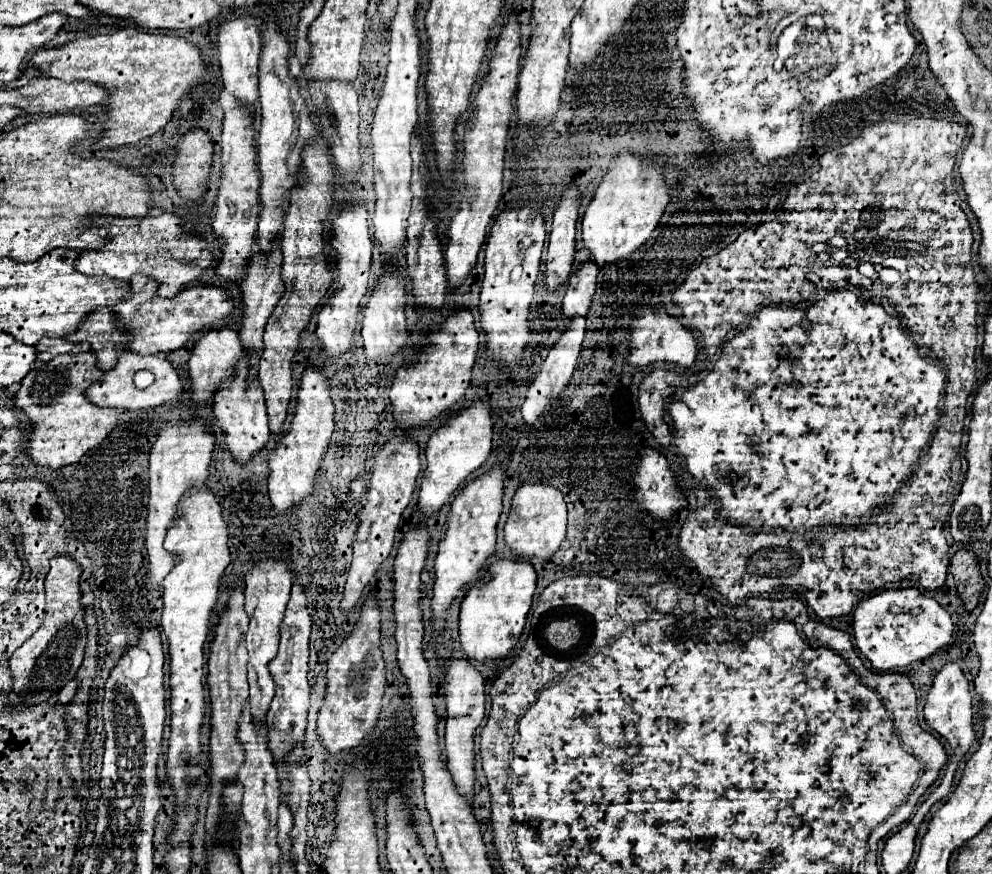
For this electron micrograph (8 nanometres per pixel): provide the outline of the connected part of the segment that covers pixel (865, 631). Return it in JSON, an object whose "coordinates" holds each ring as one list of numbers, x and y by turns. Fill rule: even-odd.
{"coordinates":[[918,588,884,590,862,600,854,610,854,640,858,650,872,662,876,670,894,670,924,660,952,640,952,618,934,600,920,594]]}

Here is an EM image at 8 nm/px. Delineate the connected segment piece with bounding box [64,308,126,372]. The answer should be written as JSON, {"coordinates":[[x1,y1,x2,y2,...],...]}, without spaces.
{"coordinates":[[110,308,92,310,76,328,76,332,64,336,64,340,68,342,88,342,102,372,110,370,116,364,118,356,126,352,122,348,122,344,126,342,124,338,126,336,122,334,122,330,114,328,114,314,110,312]]}

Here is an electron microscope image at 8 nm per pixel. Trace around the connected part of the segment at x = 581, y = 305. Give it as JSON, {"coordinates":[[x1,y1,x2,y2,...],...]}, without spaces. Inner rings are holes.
{"coordinates":[[588,260,576,272,570,274,568,288,564,294,564,304,562,304,564,316,568,316,568,318,586,316,586,312,590,308,590,300,596,290,598,272,600,272,598,264]]}

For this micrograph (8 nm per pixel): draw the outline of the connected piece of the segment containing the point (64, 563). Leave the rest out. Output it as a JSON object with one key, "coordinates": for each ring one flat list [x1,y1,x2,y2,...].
{"coordinates":[[68,556,50,560,50,570,44,578,46,590,46,614,42,626,10,656,12,690,6,696,10,712,28,710,40,702,48,702,58,690,62,690,82,664,86,646,84,608,80,606,80,566]]}

